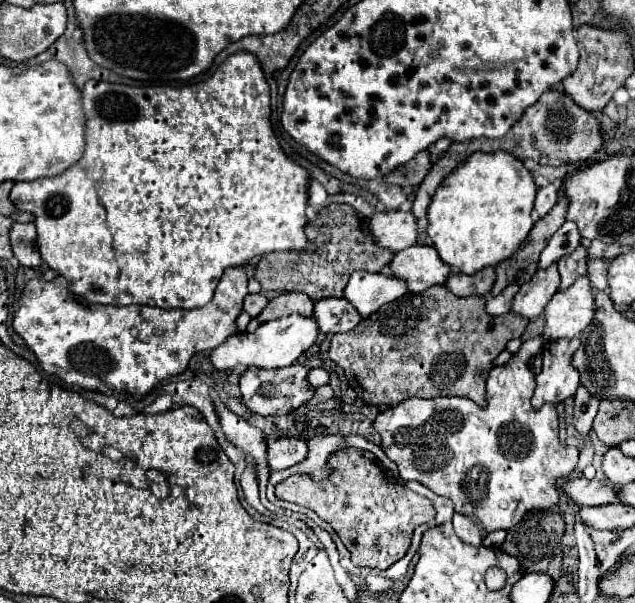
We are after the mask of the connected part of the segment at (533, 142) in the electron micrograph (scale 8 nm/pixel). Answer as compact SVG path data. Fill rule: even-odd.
M548 90L546 94L540 96L540 100L524 112L524 116L512 126L512 130L504 136L504 138L476 138L476 140L468 140L468 142L454 142L444 156L438 158L438 162L432 164L428 176L424 178L424 182L420 184L418 192L416 192L416 200L414 200L414 208L412 214L416 218L426 216L426 208L432 200L432 194L436 192L438 184L446 178L446 174L450 174L460 162L464 162L470 154L474 152L496 152L496 150L506 150L510 154L514 154L520 160L532 158L546 158L548 166L562 166L562 164L572 164L572 162L580 162L580 160L588 160L594 152L600 150L600 146L604 144L602 138L602 128L600 122L596 120L596 116L584 108L580 108L568 94L558 92L558 90Z

